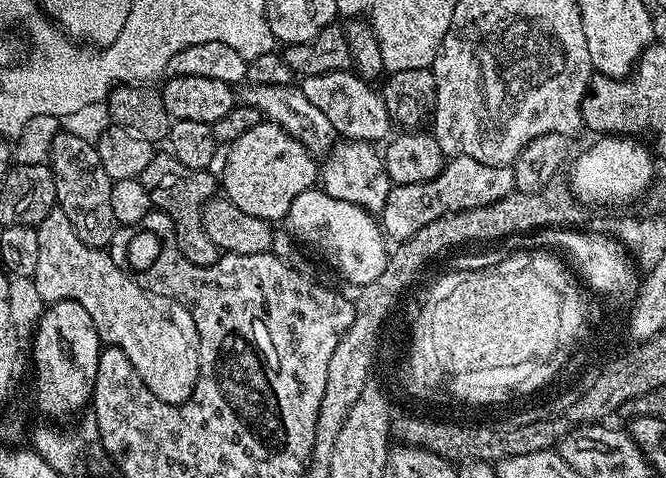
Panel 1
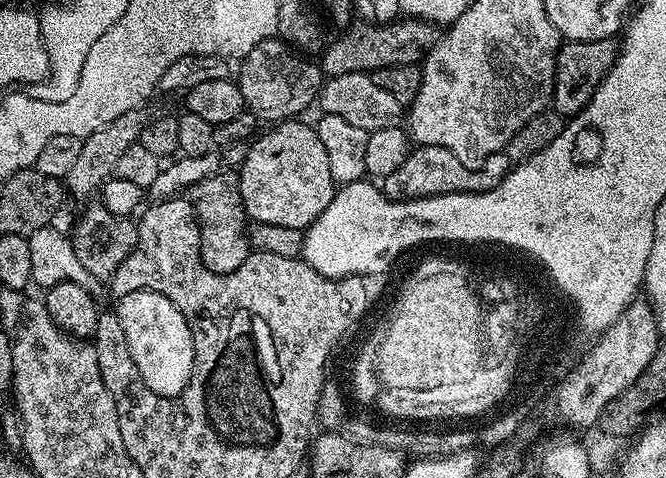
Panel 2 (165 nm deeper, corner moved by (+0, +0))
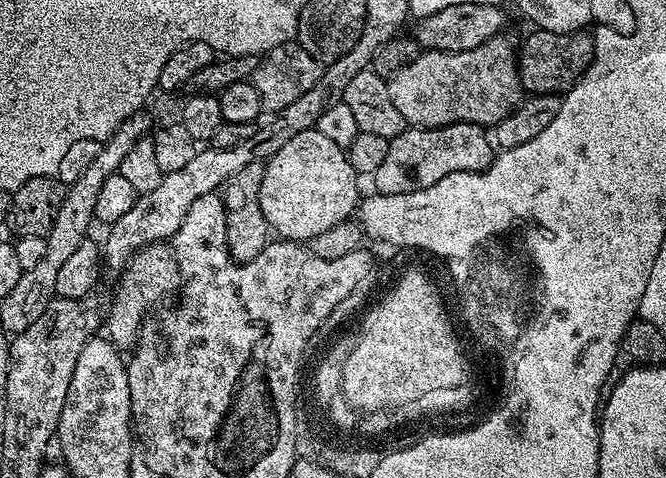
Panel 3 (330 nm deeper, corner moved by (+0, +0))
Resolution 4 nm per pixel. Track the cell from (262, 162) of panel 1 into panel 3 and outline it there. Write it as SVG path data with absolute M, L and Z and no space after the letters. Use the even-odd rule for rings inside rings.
M311 128L290 138L282 150L267 157L260 191L262 214L266 214L269 229L279 239L307 242L330 230L330 226L353 219L362 199L356 180L358 173L350 166L347 151Z

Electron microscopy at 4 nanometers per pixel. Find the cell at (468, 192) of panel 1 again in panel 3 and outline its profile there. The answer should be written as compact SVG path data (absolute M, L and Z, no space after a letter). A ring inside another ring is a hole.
M464 121L441 128L408 126L388 141L386 159L374 173L375 191L385 196L426 190L426 186L434 186L434 182L442 182L442 178L450 178L450 174L484 172L492 165L493 159L493 141L478 124Z

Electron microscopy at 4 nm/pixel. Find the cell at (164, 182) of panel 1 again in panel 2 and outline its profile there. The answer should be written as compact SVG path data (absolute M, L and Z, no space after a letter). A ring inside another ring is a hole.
M221 170L215 176L192 185L186 196L200 224L200 261L214 274L230 274L238 270L250 255L250 221L244 212L239 175L235 171Z

